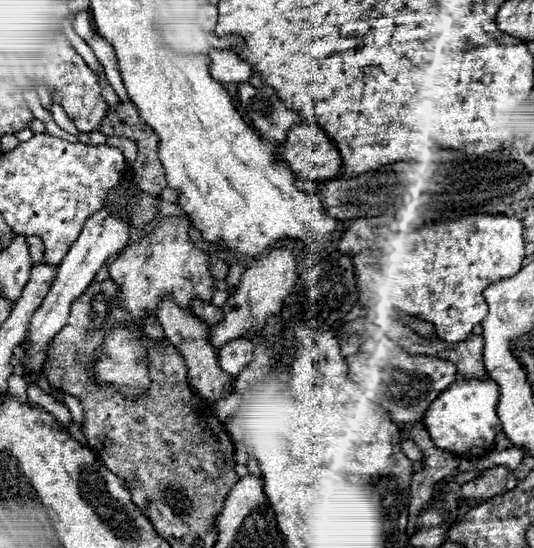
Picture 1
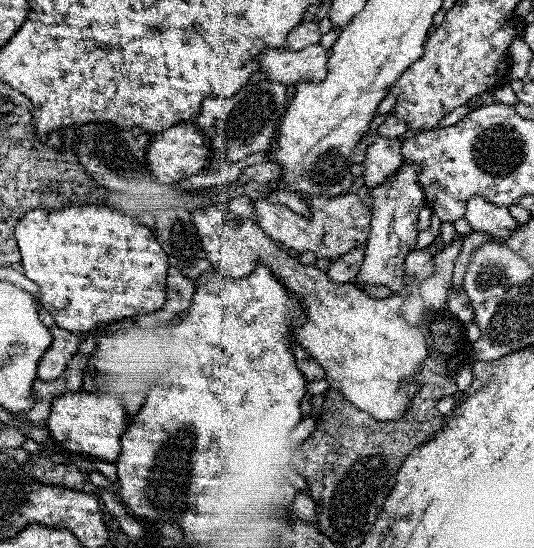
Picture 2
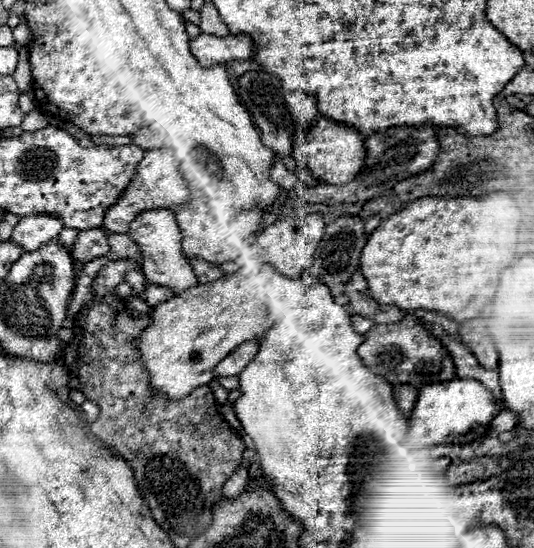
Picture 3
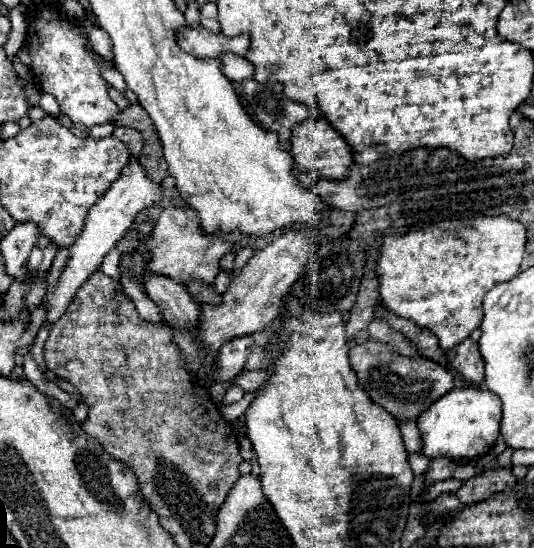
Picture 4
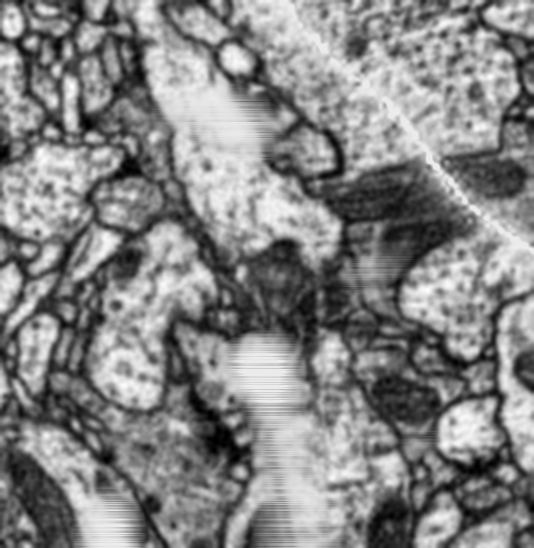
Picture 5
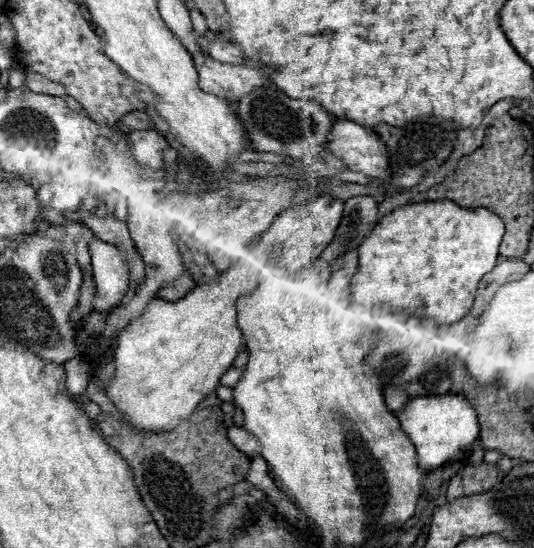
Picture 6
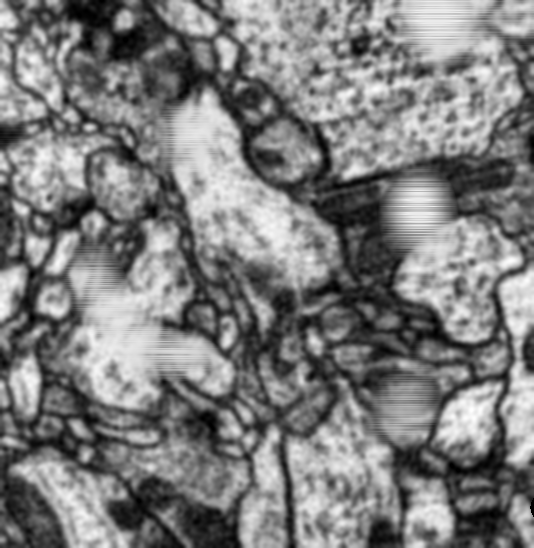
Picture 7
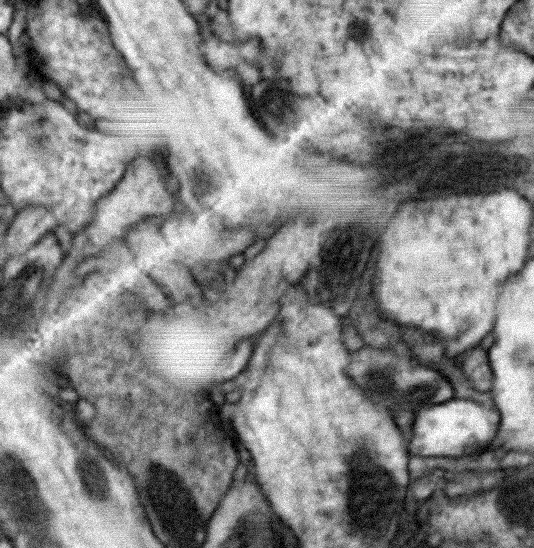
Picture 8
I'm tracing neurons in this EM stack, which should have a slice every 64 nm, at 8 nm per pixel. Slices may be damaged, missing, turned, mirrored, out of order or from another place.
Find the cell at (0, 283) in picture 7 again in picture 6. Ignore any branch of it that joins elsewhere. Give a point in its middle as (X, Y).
(66, 192)

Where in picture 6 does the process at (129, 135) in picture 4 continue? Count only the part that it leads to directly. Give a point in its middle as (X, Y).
(139, 121)

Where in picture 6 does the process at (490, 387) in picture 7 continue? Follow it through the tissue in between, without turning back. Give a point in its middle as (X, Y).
(439, 429)

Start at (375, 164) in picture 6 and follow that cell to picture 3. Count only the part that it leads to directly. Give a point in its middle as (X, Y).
(333, 154)

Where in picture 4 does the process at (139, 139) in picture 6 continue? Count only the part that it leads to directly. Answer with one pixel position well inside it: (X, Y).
(109, 219)

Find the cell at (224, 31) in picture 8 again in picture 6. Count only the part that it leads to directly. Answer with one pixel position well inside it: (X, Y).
(230, 54)

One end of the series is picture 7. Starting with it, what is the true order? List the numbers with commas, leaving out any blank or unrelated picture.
7, 5, 1, 4, 8, 3, 2, 6

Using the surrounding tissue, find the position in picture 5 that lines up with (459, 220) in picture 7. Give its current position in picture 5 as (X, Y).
(482, 236)

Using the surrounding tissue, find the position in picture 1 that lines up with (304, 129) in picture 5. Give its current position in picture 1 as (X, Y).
(296, 128)

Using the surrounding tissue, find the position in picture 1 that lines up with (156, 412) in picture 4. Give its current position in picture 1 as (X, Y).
(154, 418)

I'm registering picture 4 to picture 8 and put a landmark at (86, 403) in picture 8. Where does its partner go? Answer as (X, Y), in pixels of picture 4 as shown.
(86, 402)

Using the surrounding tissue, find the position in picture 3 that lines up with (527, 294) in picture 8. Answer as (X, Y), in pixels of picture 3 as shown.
(521, 278)

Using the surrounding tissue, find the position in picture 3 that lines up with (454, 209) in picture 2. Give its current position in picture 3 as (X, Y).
(82, 214)

